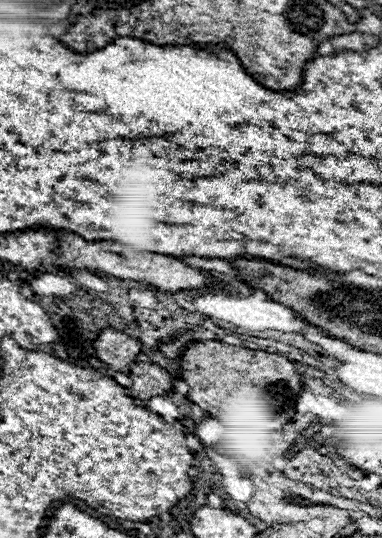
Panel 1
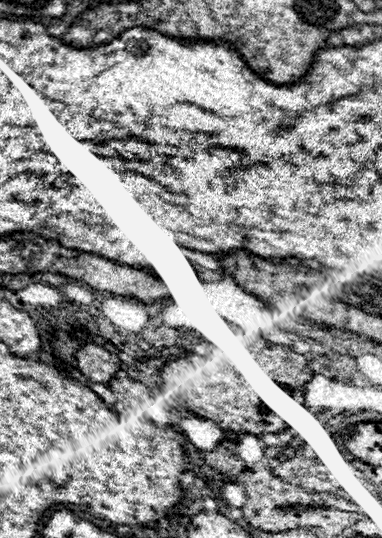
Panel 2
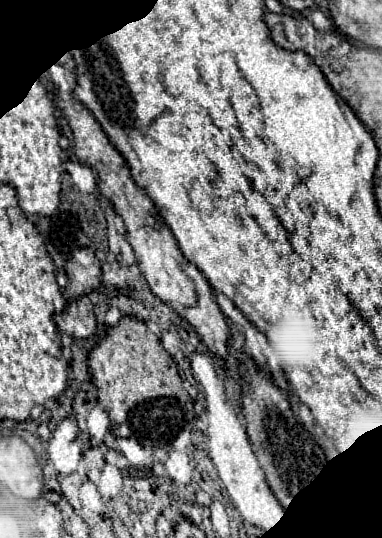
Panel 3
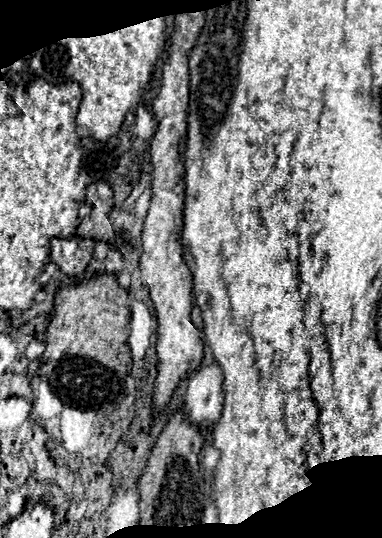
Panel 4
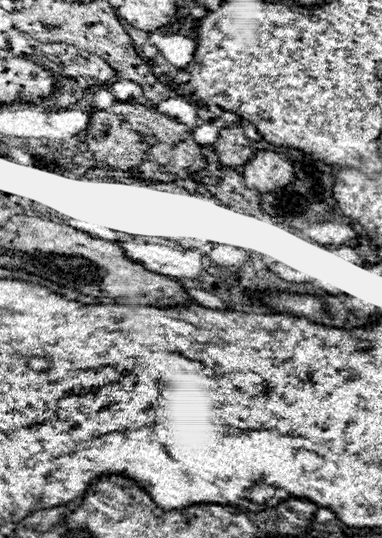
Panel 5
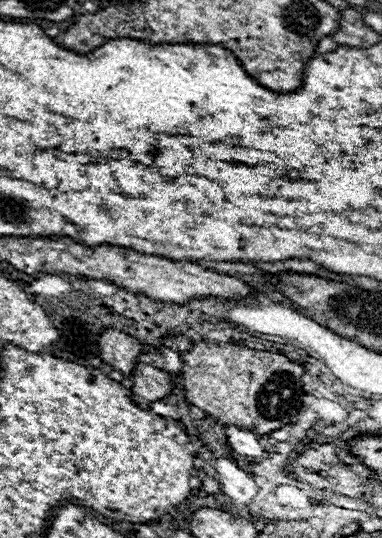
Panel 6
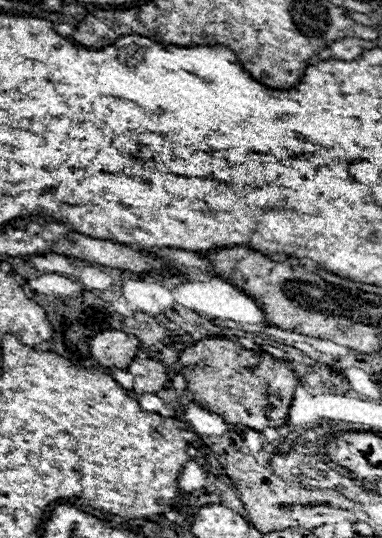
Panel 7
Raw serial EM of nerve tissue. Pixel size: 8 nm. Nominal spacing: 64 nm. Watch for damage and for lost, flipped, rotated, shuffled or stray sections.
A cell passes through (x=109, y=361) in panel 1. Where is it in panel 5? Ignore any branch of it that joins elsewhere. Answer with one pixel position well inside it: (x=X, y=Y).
(x=267, y=171)

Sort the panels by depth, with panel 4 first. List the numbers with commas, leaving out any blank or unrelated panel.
4, 3, 6, 1, 2, 7, 5

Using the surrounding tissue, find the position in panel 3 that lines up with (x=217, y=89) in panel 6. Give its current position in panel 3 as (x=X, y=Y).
(x=342, y=167)

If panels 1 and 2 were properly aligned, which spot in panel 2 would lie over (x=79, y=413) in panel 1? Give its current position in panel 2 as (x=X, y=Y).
(x=65, y=425)

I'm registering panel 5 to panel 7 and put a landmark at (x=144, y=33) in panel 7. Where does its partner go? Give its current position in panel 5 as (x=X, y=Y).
(x=250, y=512)

